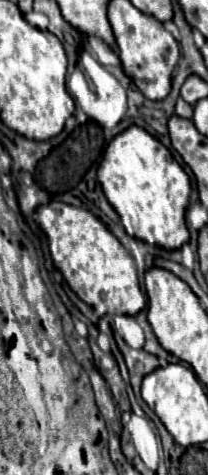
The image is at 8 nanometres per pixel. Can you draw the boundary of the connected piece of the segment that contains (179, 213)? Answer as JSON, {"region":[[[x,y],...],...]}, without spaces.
{"region":[[[133,125],[107,145],[97,168],[97,181],[107,201],[117,211],[127,235],[167,251],[181,249],[189,241],[185,225],[185,211],[191,193],[189,177],[173,159],[171,151],[145,129]]]}

